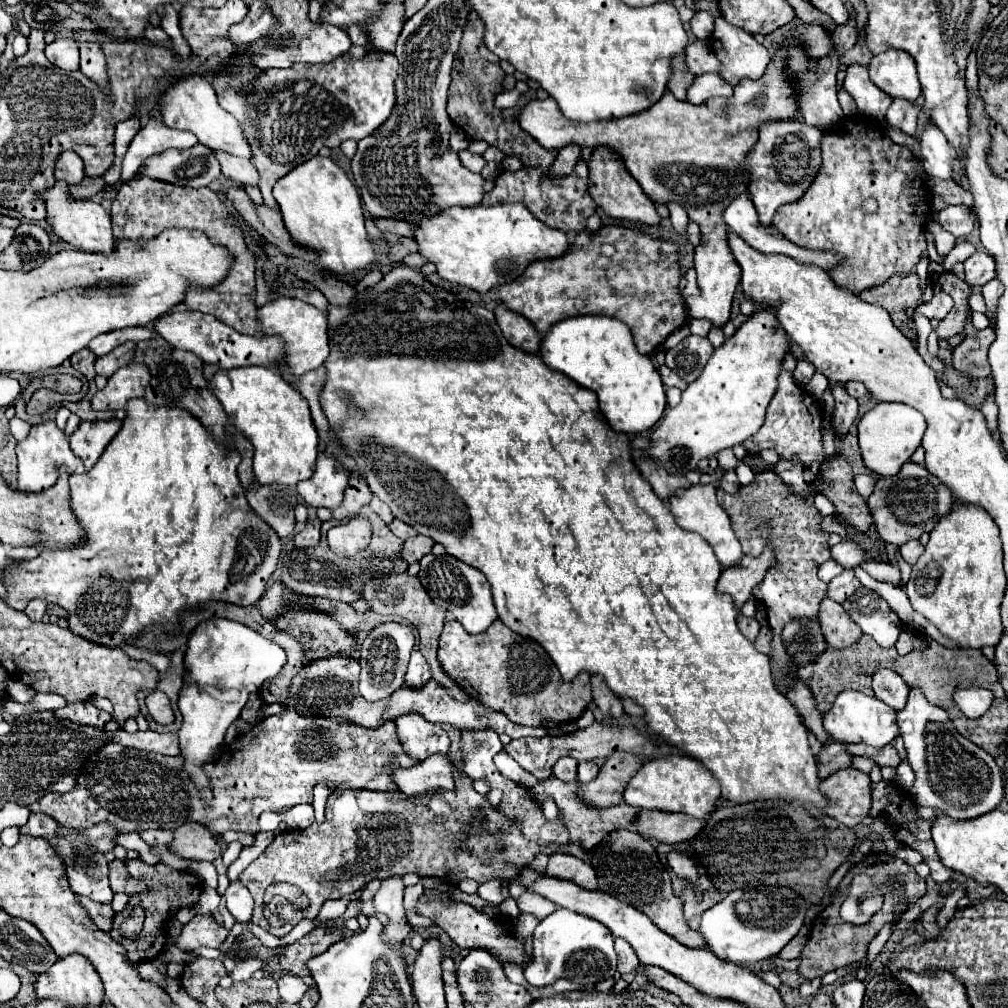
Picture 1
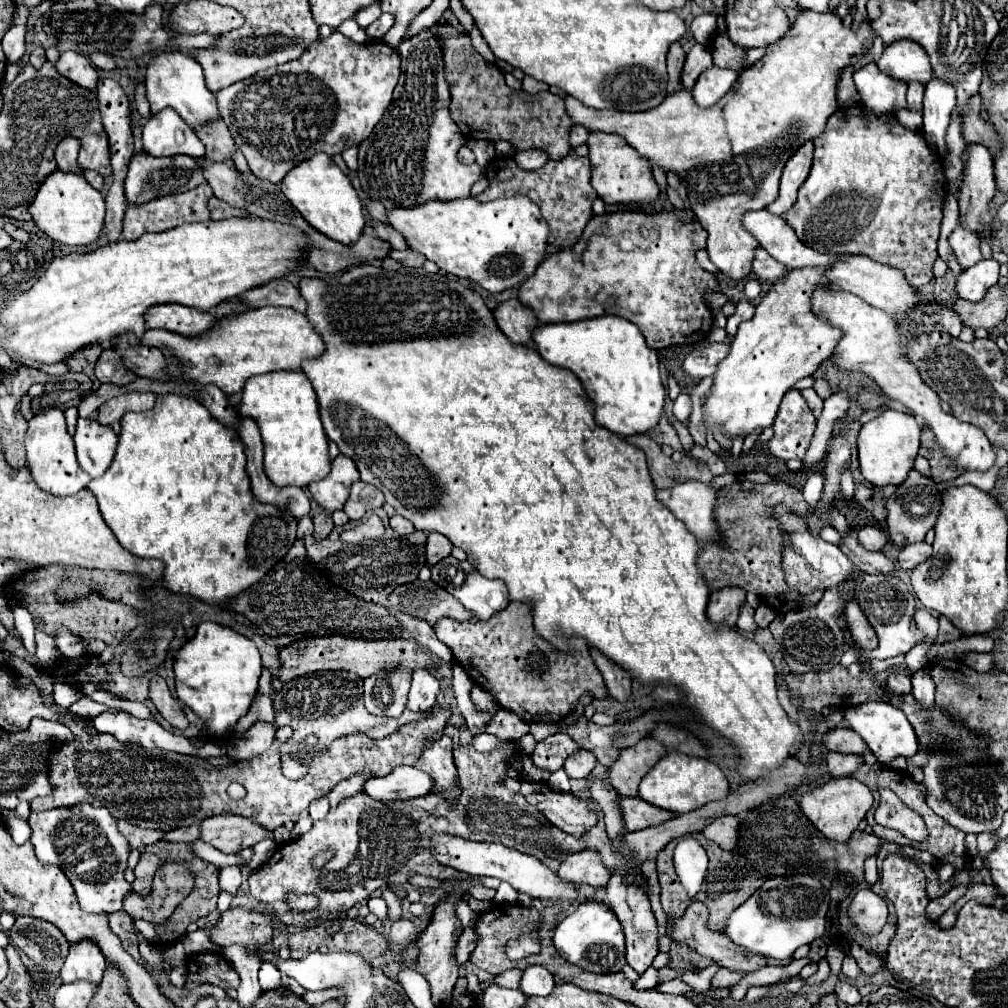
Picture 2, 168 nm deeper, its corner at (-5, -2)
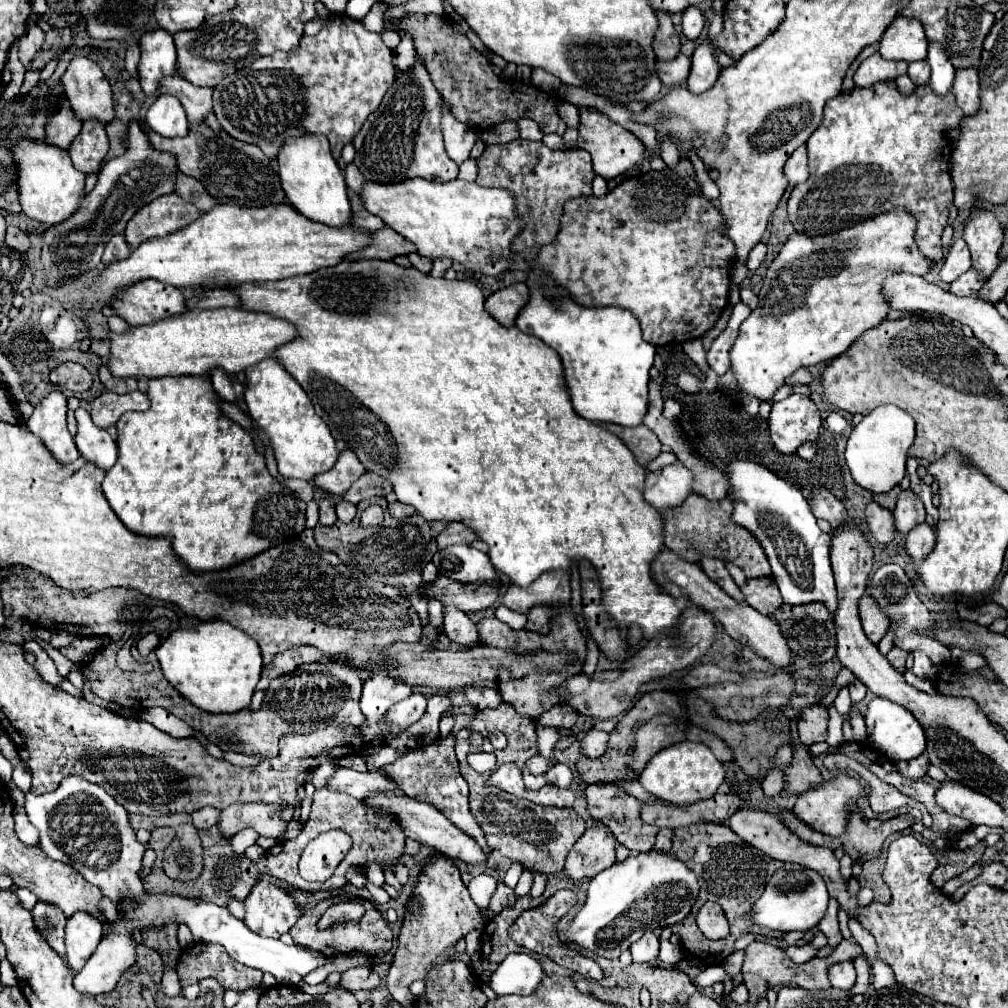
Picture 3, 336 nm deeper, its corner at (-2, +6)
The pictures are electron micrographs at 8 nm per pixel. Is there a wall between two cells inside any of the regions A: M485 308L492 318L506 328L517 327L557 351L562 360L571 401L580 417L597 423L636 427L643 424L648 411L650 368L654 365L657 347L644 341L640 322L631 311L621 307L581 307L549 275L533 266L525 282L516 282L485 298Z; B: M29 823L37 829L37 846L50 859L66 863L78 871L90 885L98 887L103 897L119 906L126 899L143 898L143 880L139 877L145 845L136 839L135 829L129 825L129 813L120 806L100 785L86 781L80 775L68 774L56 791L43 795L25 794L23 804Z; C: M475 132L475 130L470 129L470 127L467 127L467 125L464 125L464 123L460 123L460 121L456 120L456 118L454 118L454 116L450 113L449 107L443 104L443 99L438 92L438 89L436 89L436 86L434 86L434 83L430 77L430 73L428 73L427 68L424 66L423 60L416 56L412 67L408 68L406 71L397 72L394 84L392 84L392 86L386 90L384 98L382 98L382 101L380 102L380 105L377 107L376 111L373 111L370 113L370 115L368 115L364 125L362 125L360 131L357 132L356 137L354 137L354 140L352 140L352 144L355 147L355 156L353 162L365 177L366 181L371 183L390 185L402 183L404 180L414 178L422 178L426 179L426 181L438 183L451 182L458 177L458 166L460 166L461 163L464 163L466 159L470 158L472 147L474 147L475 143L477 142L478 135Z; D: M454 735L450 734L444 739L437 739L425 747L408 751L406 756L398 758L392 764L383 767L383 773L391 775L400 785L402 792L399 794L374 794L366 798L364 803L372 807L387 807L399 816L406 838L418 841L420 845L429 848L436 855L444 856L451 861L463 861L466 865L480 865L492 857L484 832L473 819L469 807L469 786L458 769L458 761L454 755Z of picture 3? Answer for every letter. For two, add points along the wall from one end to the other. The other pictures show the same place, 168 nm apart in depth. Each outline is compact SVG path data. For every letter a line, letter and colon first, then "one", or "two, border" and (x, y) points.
A: two, border (525, 282), (529, 291), (529, 300), (516, 316), (515, 325)
B: one
C: two, border (442, 103), (440, 128), (444, 149), (459, 165)
D: two, border (402, 792), (409, 797), (434, 806), (455, 826), (469, 834), (481, 847), (488, 849)

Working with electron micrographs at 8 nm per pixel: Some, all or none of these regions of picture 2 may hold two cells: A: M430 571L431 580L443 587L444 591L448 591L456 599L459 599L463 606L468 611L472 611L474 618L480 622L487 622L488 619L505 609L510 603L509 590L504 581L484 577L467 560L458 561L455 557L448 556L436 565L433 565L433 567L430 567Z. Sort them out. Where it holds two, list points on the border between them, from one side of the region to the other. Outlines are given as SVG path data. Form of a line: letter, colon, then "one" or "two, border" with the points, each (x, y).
A: one

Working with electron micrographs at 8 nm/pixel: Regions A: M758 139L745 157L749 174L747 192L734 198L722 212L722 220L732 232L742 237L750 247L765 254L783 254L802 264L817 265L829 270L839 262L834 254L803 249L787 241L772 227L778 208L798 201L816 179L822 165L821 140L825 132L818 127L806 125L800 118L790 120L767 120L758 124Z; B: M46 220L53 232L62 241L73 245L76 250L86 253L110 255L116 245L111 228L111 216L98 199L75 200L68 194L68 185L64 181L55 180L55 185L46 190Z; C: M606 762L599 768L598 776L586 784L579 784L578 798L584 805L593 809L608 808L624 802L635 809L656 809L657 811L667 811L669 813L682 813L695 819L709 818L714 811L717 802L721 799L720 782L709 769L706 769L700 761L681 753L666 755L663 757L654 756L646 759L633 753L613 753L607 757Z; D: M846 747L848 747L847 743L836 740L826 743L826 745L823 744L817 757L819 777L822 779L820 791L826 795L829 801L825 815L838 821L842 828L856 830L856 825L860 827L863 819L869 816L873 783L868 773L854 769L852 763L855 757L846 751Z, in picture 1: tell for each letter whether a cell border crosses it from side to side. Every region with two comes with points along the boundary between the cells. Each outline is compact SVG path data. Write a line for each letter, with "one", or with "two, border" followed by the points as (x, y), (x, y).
A: two, border (747, 192), (759, 222), (764, 226), (771, 224)
B: one
C: two, border (646, 759), (627, 781), (622, 792), (623, 801)
D: two, border (851, 766), (840, 768), (822, 780)

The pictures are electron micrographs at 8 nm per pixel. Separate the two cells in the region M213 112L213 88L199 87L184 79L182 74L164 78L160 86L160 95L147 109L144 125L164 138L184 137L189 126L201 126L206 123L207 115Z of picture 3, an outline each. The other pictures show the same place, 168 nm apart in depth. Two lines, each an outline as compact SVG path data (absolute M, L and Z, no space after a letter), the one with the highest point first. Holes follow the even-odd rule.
M182 74L164 78L160 94L174 95L180 100L190 125L205 124L207 115L213 112L213 88L194 85Z
M167 94L155 98L147 109L144 125L164 138L184 137L190 126L180 100Z

